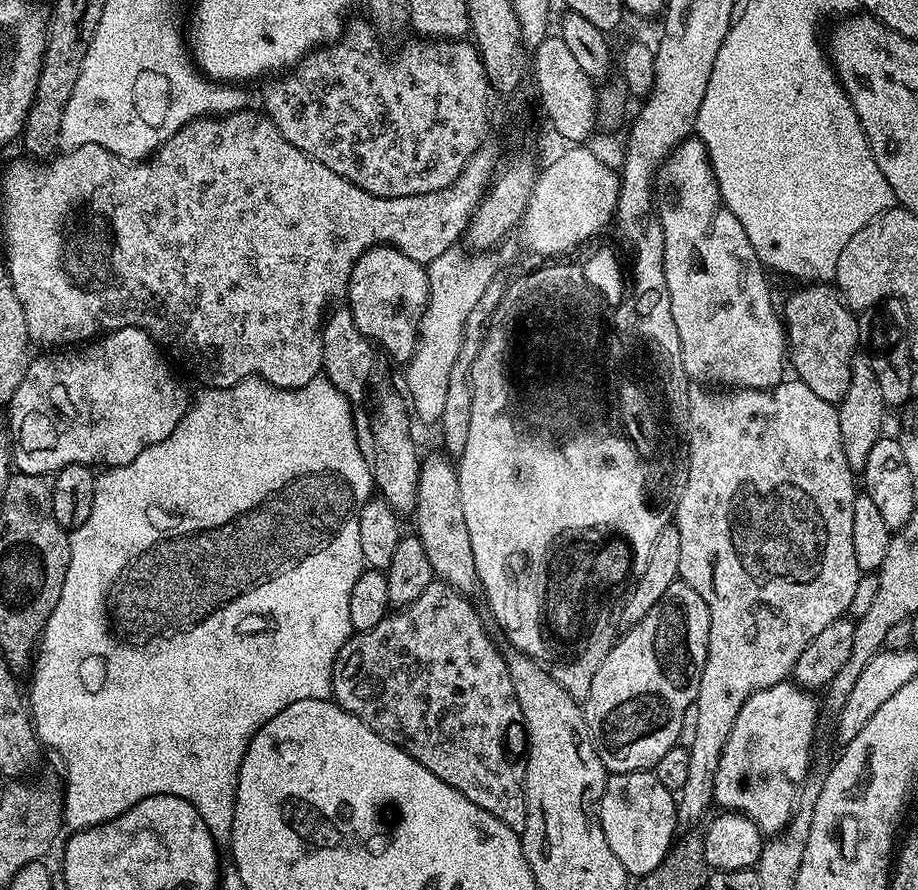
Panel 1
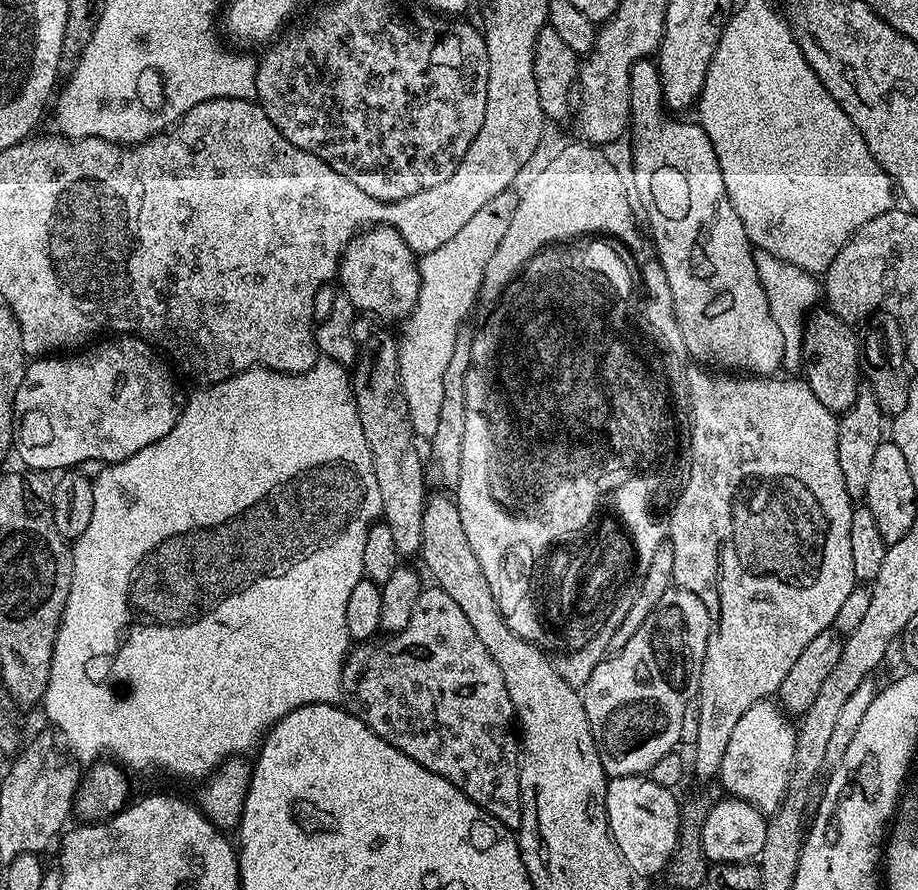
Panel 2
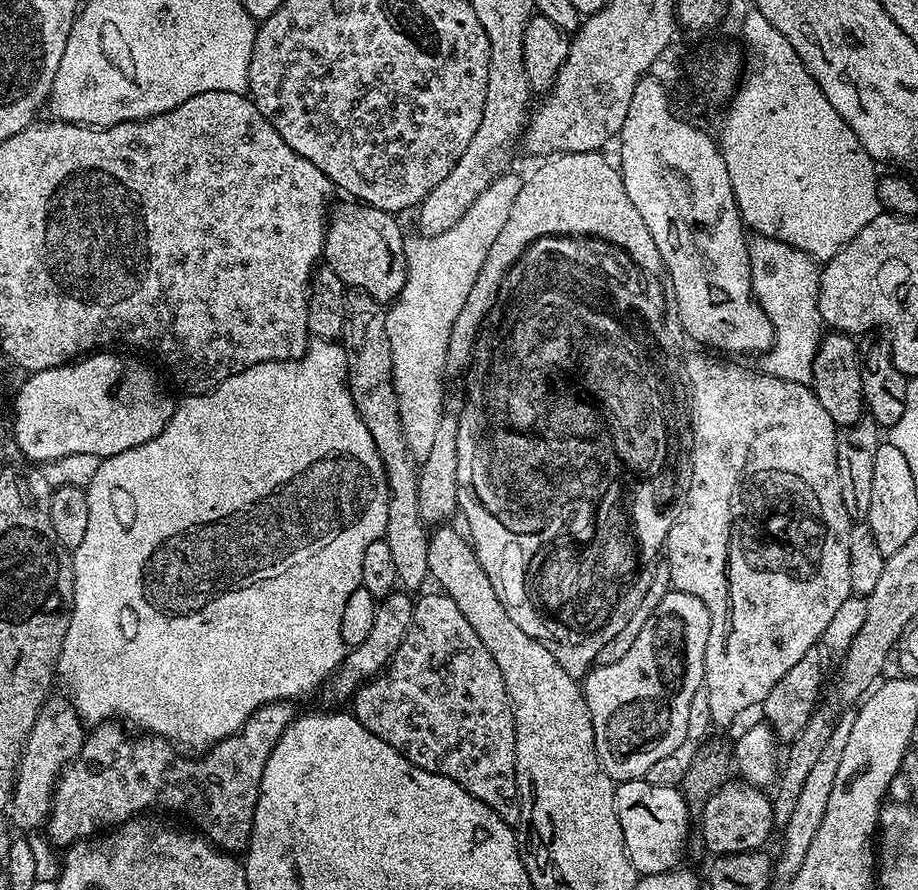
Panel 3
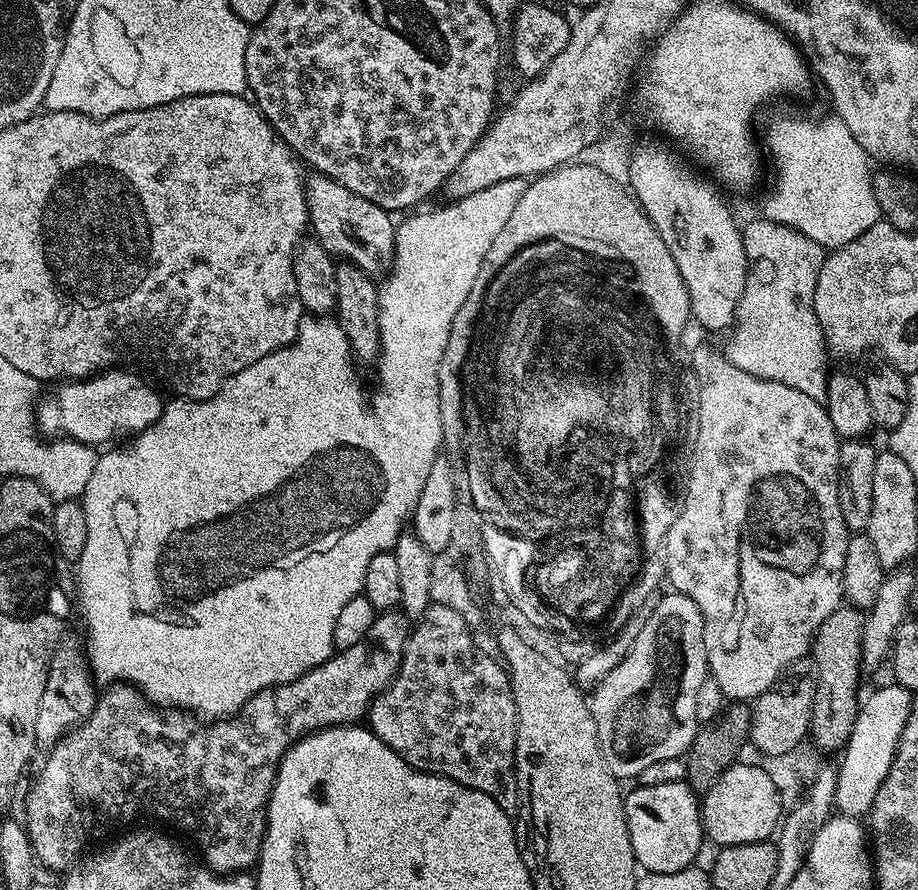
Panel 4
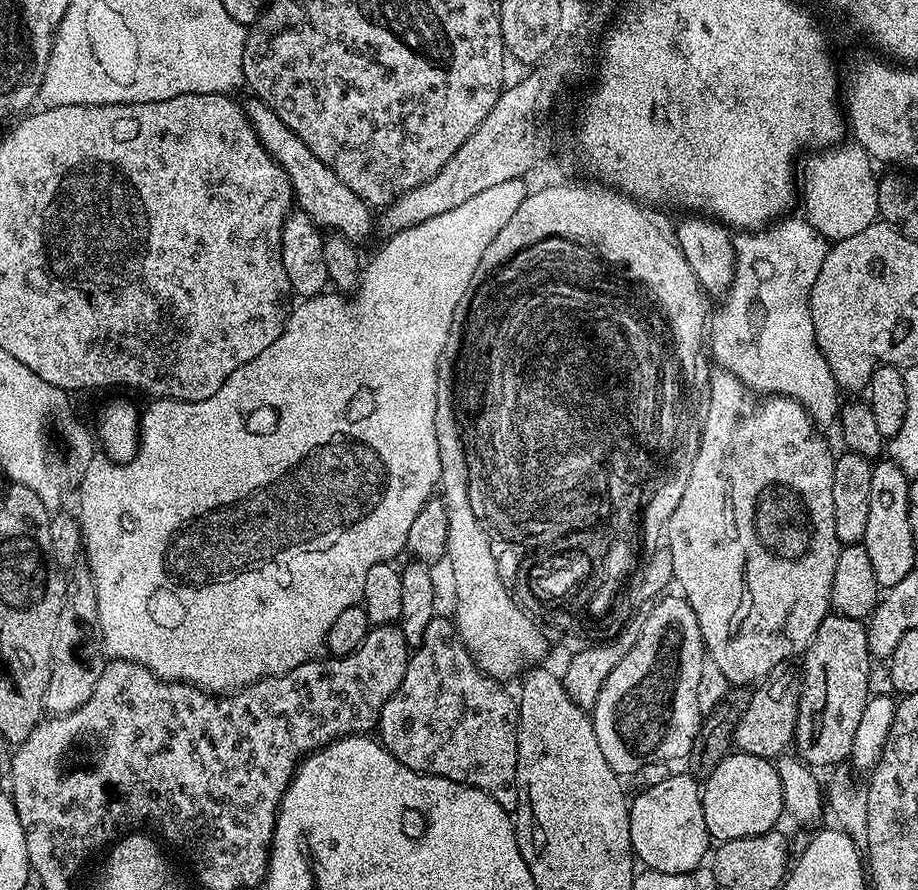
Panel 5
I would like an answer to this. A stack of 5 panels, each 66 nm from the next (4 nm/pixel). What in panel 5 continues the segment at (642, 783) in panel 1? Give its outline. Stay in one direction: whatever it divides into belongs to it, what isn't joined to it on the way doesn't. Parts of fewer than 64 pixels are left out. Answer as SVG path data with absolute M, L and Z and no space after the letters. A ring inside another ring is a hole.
M673 771L666 782L641 788L631 797L630 842L635 859L645 869L662 874L686 874L701 867L709 855L710 837L706 830L706 814L702 814L701 781L693 773Z

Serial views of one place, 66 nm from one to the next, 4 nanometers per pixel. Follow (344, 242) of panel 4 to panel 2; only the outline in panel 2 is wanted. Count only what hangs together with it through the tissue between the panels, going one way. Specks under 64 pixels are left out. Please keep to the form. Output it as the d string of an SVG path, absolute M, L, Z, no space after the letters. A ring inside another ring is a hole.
M384 224L365 228L344 247L340 255L339 287L350 298L357 313L367 314L377 321L403 322L414 310L420 289L420 266L417 253L406 246L402 234Z

